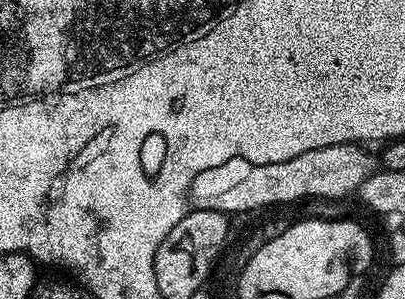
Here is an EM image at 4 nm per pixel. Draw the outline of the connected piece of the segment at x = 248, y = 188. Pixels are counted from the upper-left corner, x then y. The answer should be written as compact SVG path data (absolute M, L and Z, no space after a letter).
M343 142L337 146L302 152L302 156L294 156L294 160L282 160L282 164L254 164L241 158L226 160L226 164L206 168L206 172L198 172L198 176L194 176L190 187L191 205L197 210L213 210L235 216L260 210L263 206L276 206L279 202L296 202L299 198L344 198L347 194L355 195L361 184L374 172L374 158L364 150L367 149L363 145Z

